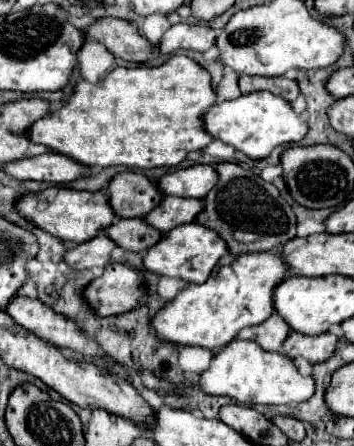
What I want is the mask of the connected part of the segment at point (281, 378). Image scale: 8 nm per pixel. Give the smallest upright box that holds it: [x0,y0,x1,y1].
[199,340,315,406]

